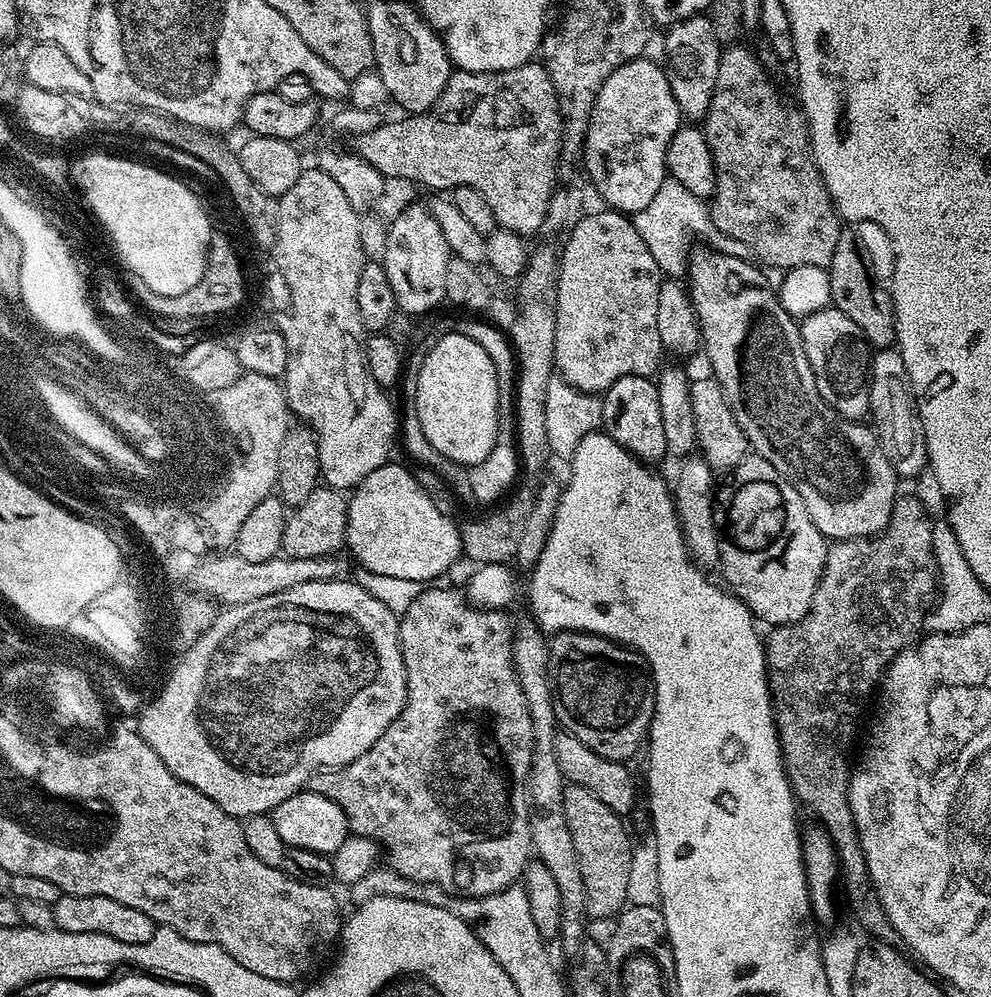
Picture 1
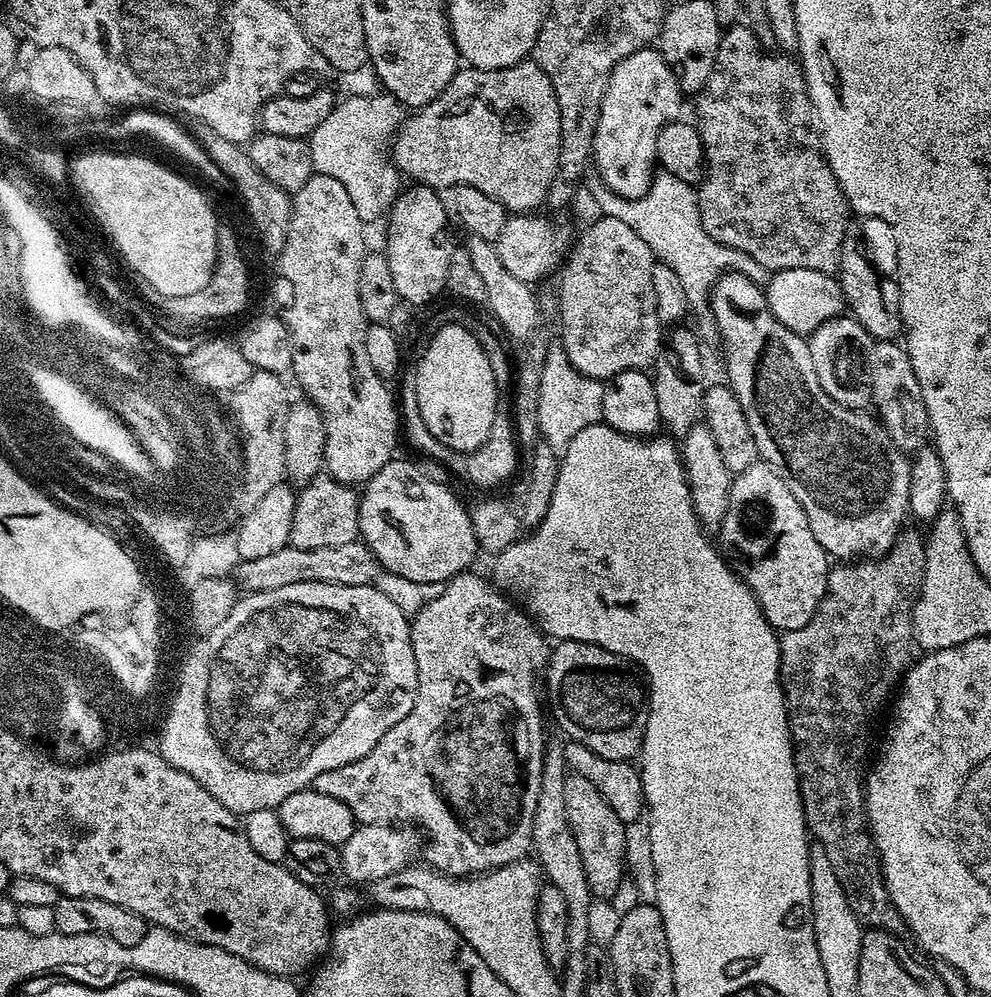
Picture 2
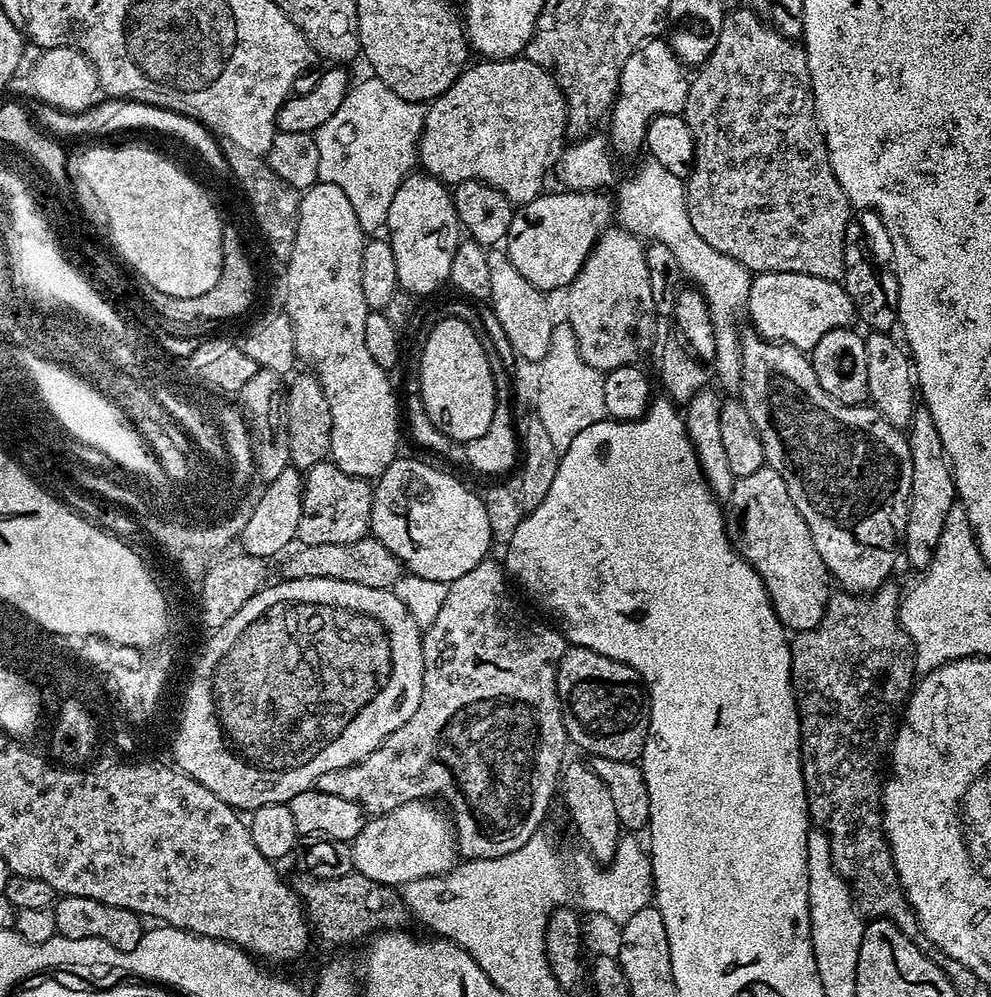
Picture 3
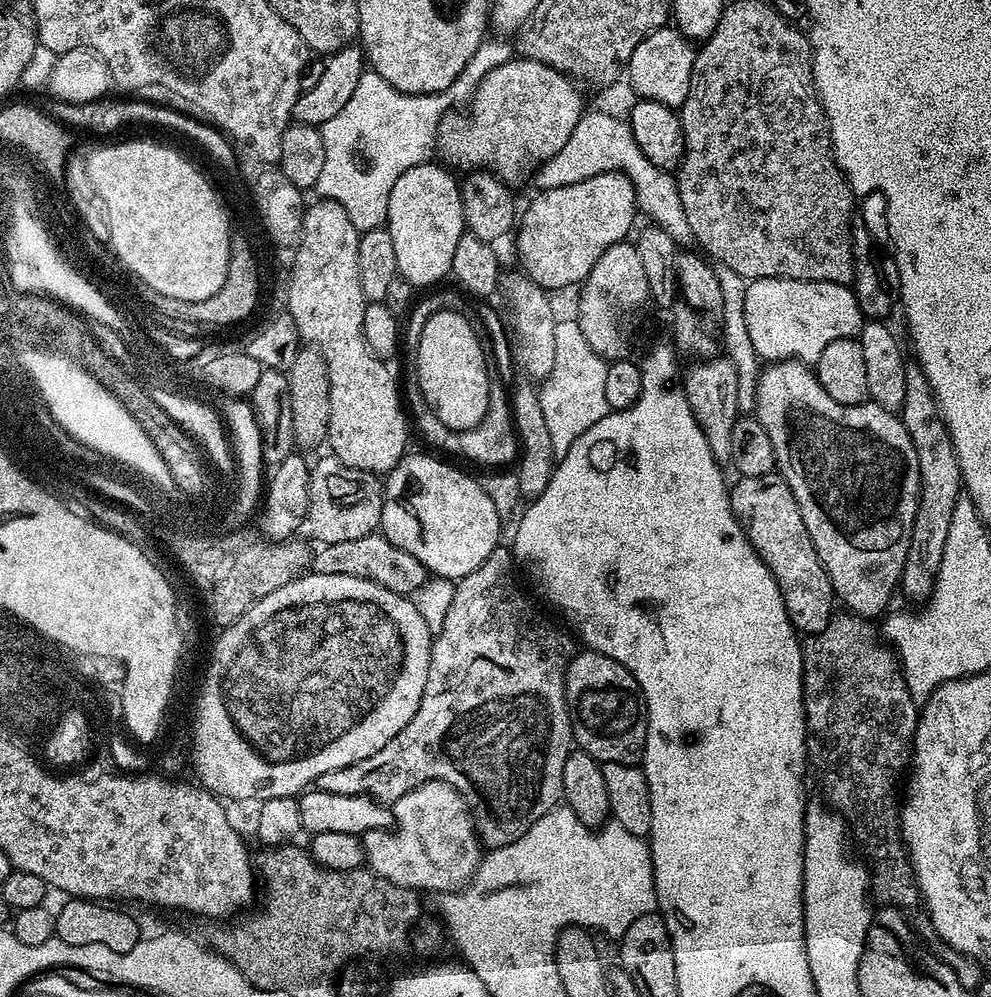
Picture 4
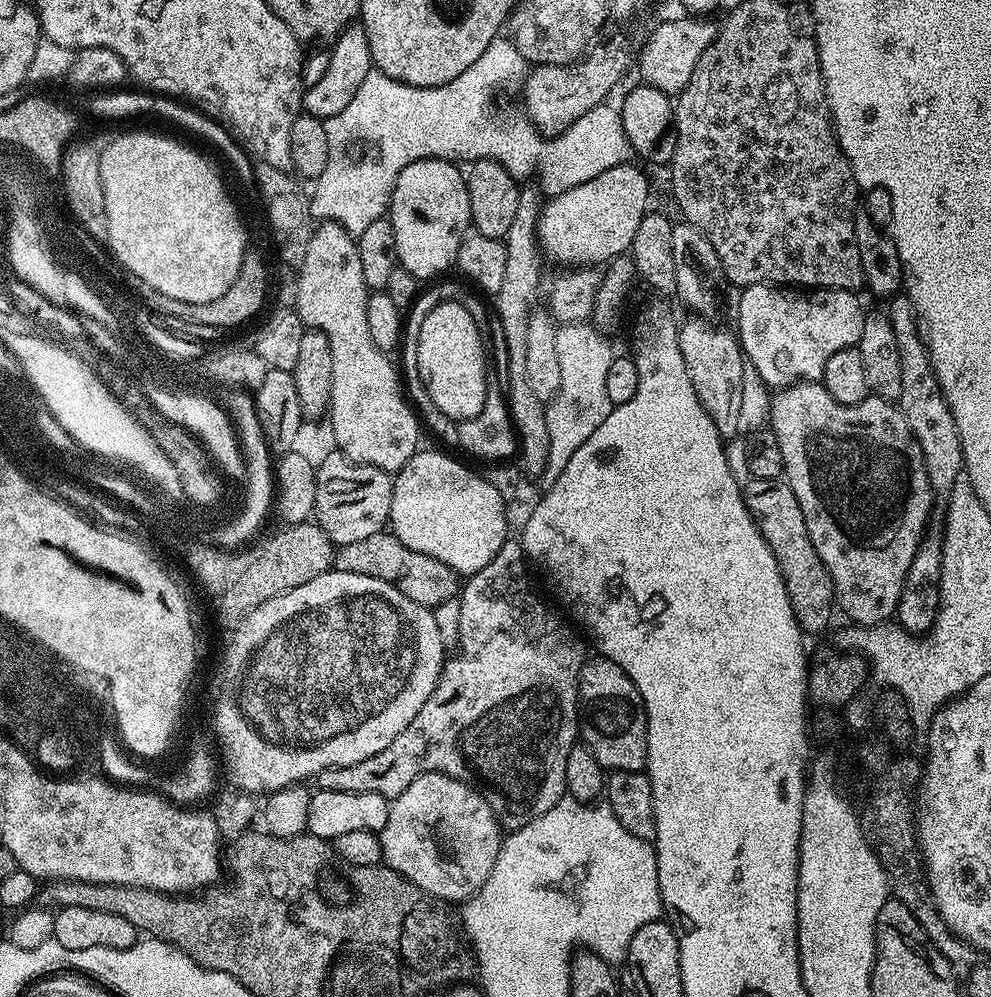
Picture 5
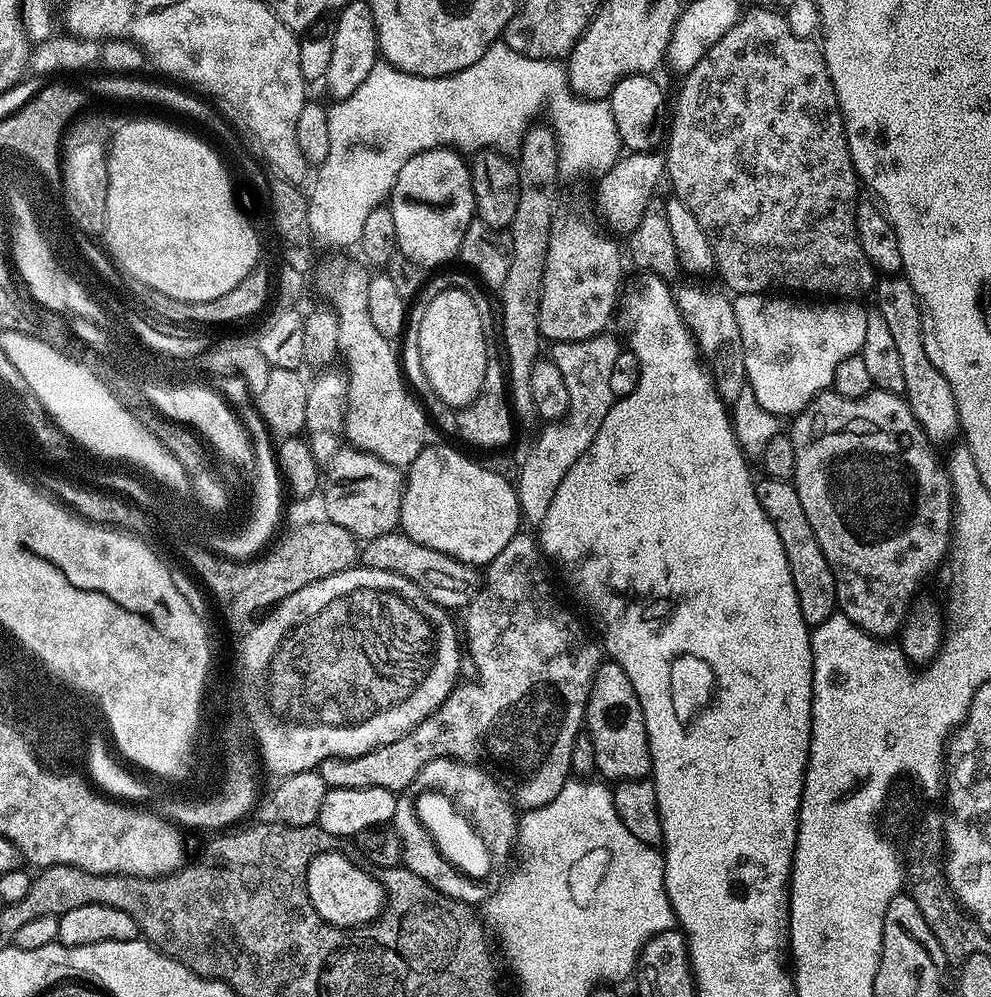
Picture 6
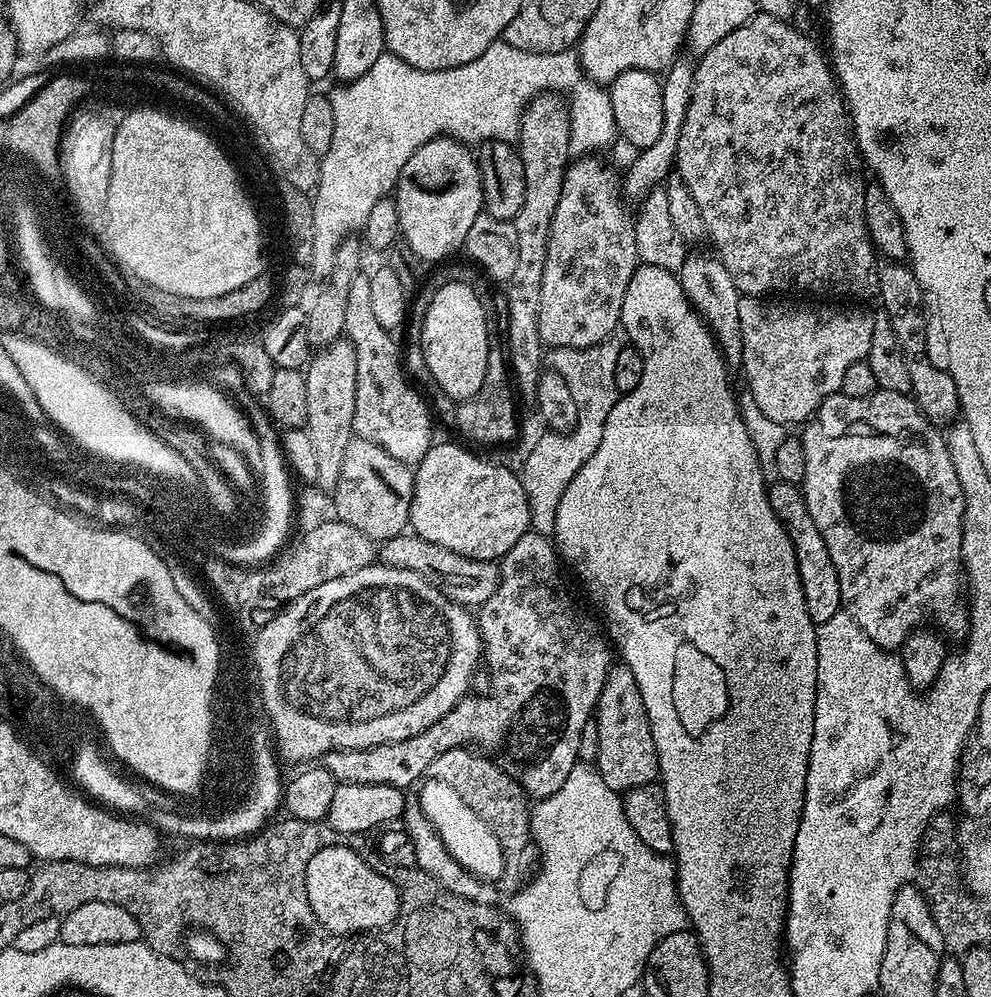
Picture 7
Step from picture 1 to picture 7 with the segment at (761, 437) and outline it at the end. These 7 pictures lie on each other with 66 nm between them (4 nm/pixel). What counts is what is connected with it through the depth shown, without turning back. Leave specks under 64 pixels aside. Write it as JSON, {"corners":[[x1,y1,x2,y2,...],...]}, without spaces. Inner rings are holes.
{"corners":[[877,390,862,398,850,398,845,392,838,391,832,396,828,396,820,403,820,408,812,415,812,419,803,425,799,437,802,442,802,450,806,450,806,474,804,475,802,485,806,510,810,510,810,518,814,518,814,526,818,526,818,534,822,534,822,542,826,542,826,550,830,550,830,562,834,562,834,570,838,570,840,602,843,611,848,612,850,618,854,618,854,622,858,622,860,629,862,629,878,647,889,650,899,649,900,645,904,643,905,638,907,638,915,628,921,627,925,622,932,622,928,620,937,620,937,622,940,623,940,625,938,625,939,631,947,634,949,637,951,637,950,635,958,635,960,631,961,635,961,633,968,628,968,614,965,605,963,603,960,605,960,592,962,596,962,561,960,559,960,551,962,550,962,534,964,533,964,495,962,494,962,486,958,482,958,474,954,474,954,462,950,458,950,450,948,449,945,433,941,431,937,425,933,424,932,421,924,417,922,410,916,405,916,401,912,399,911,395,903,392,885,392,883,390]]}

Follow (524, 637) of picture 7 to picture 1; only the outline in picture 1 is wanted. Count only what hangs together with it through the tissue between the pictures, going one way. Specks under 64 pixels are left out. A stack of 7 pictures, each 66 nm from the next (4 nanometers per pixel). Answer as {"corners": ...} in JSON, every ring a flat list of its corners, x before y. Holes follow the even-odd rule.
{"corners":[[425,587,410,608,399,617,400,621,400,649,402,662,406,666,406,690,408,697,404,708,394,718,394,722,354,762,344,764,340,768,331,770,317,770,308,779,306,788,309,792,317,792,334,802,346,814,348,831,354,836,370,838,382,849,382,856,386,859,387,867,392,868,402,878,413,880,425,886,433,884,444,892,449,892,452,898,471,898,474,896,489,896,498,894,502,890,513,887,523,877,524,867,528,865,532,852,530,838,530,822,528,821,528,801,526,789,528,787,528,771,532,761,532,723,530,714,526,710,526,698,522,694,522,686,516,677,512,665,512,638,514,635,513,621,504,617,505,613,490,608,476,608,469,604,468,597,463,591,455,592,452,588]]}

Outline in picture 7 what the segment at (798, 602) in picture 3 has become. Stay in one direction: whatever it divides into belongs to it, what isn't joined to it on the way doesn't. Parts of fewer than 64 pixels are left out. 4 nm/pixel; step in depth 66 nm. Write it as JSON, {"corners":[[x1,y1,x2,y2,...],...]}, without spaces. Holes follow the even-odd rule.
{"corners":[[783,482,769,483,768,497,774,514,782,522,794,546,802,594,806,598,806,610,812,621,820,625,842,611,838,570,834,570,834,562,830,562,830,550,826,550,826,542,822,542,822,534,818,534,818,526,814,526,814,518,810,518,810,510,806,510,803,491,797,485]]}

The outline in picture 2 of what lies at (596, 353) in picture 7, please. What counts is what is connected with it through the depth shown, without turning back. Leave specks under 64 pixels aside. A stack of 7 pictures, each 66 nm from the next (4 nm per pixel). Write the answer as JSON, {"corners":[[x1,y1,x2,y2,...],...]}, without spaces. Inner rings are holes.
{"corners":[[549,347,540,371,540,389,536,399,536,427,539,439,548,444,550,450,563,454,570,442,574,442,574,434,586,430,586,426,594,426,603,421,603,397,604,384,601,381,583,376,578,370,574,370,563,347]]}

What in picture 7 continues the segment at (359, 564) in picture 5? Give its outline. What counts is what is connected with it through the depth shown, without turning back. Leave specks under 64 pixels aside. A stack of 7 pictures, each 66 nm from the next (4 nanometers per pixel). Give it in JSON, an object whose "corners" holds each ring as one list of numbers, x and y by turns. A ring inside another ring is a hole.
{"corners":[[415,534,395,536,383,541,378,548,378,560,388,568,410,570,418,574,447,600,465,606,484,604,486,598,490,598,490,594,494,594,494,590,498,590,500,585,500,569,493,561,471,560,454,550,446,550,446,546,426,542,426,538]]}

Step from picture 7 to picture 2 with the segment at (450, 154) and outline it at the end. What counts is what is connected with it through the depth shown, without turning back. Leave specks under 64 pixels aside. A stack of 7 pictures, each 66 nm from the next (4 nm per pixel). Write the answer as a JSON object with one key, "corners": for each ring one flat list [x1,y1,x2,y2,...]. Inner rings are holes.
{"corners":[[413,183,408,187,401,191,388,210,386,255,390,262,390,278,394,278,394,290,403,303,417,306,430,303,439,292,445,291,446,266,450,266,454,245,448,237,450,213,441,193,426,184]]}

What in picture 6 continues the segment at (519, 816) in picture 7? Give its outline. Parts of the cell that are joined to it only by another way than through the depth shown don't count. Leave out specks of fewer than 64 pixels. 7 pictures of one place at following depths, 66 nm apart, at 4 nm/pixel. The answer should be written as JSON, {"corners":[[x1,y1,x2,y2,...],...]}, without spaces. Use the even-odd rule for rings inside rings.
{"corners":[[435,760,422,766,418,778,414,778,411,791,416,794,441,792,448,796,457,809,467,816,479,838,482,838,493,865,500,866,508,855,513,855,518,831,518,812,497,777,491,771,483,772,482,769,483,767,464,764,460,760]]}

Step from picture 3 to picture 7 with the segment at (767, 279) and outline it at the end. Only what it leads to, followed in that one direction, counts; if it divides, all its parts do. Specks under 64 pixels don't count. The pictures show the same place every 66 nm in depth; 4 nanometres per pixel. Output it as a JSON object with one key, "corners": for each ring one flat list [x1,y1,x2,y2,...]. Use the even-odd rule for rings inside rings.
{"corners":[[741,295,738,302,738,322,742,322,742,350,744,351,744,362,742,371,748,379,746,384,747,391,752,393,754,402,763,410,768,418,775,424,791,426,803,425,812,419,812,415,820,408,820,403,828,396,832,396,840,391,842,378,846,378,846,369,854,366,854,362,867,360,868,351,870,350,870,338,874,335,874,315,871,311,863,312,860,306,836,306,840,308,831,308,828,302,808,302,812,304,791,304,788,298,765,298,763,296,745,296]]}

